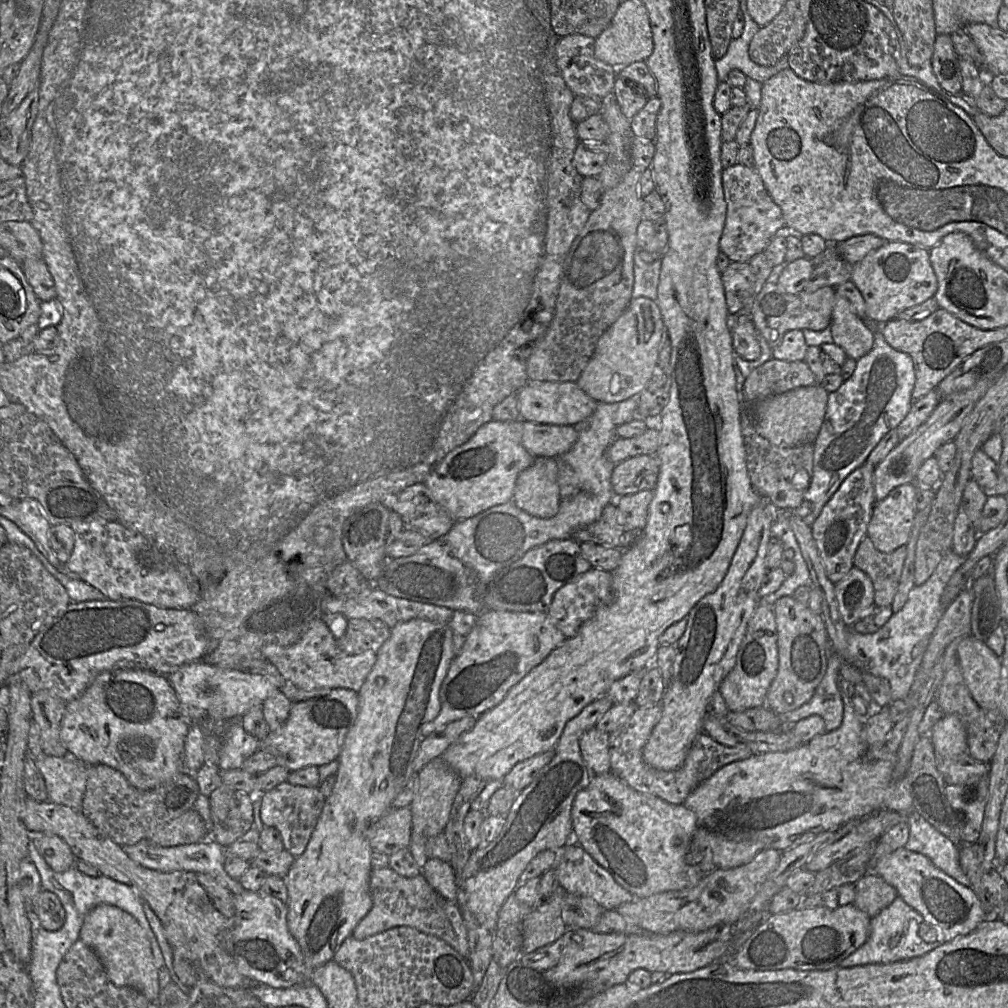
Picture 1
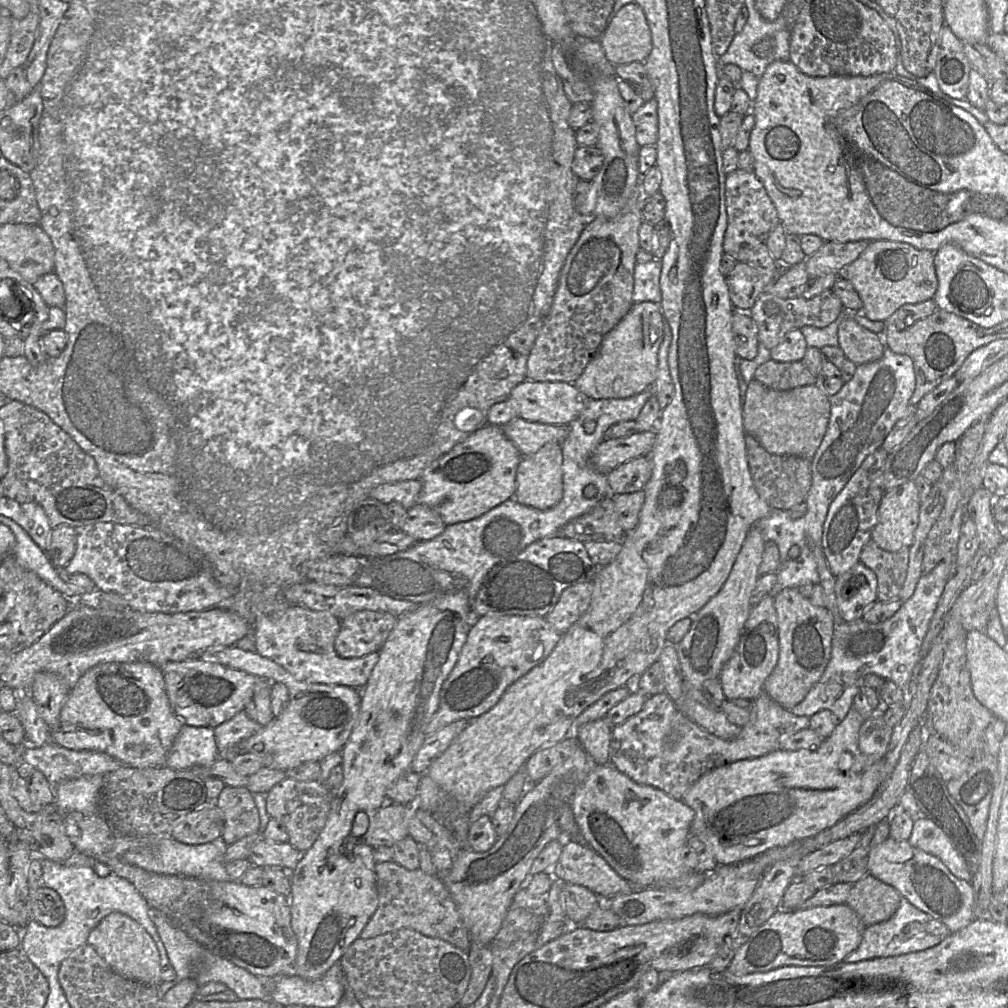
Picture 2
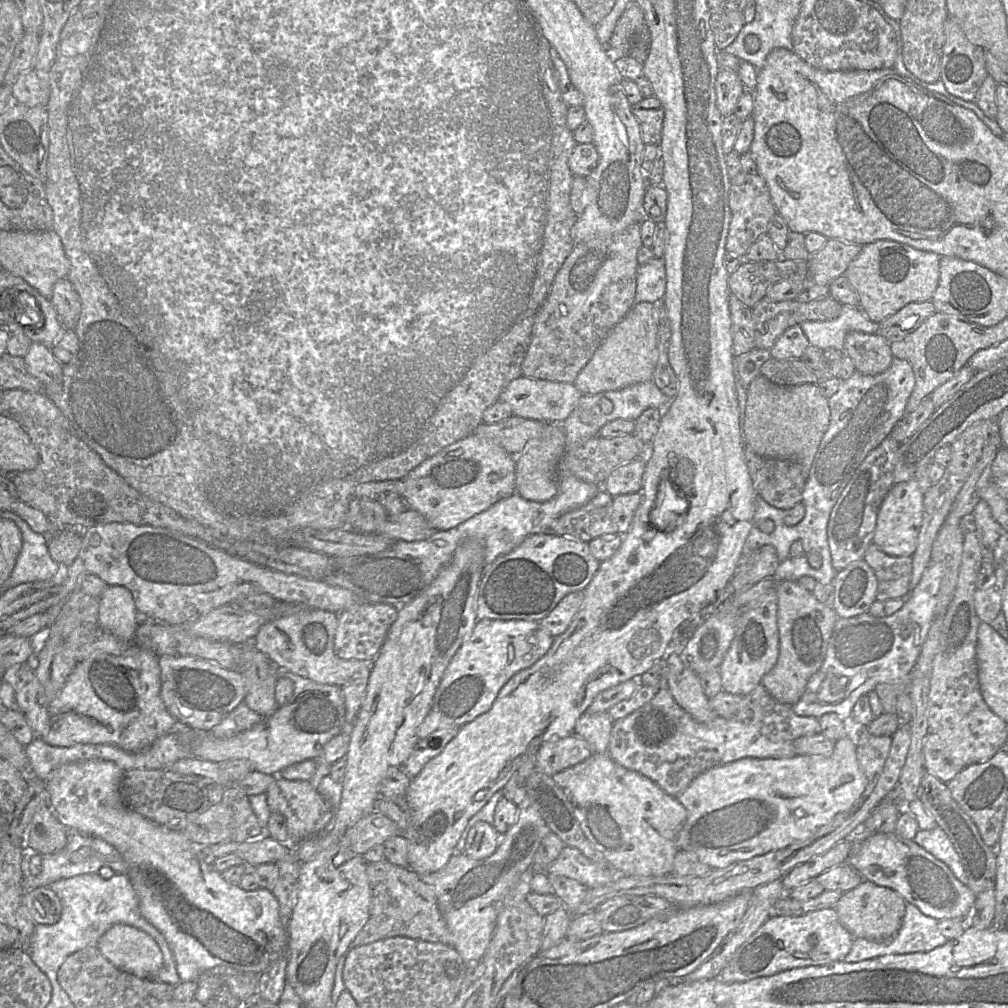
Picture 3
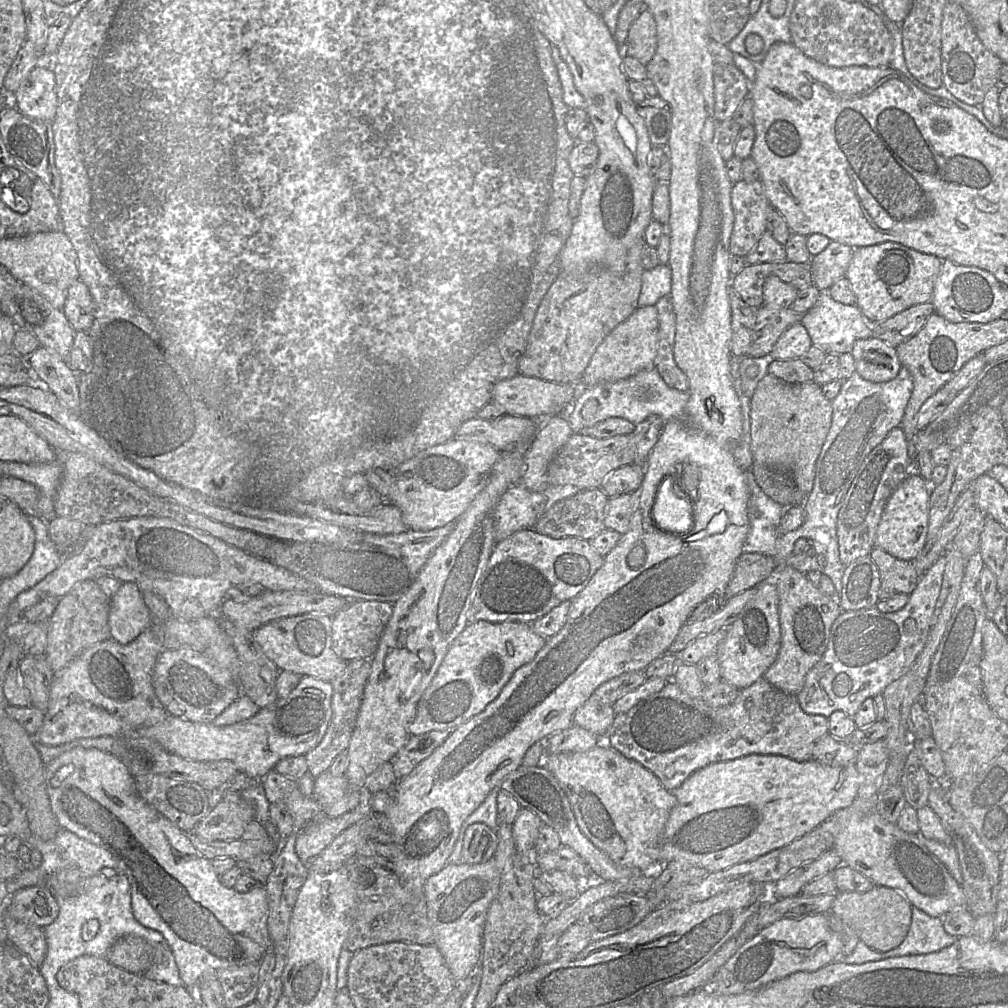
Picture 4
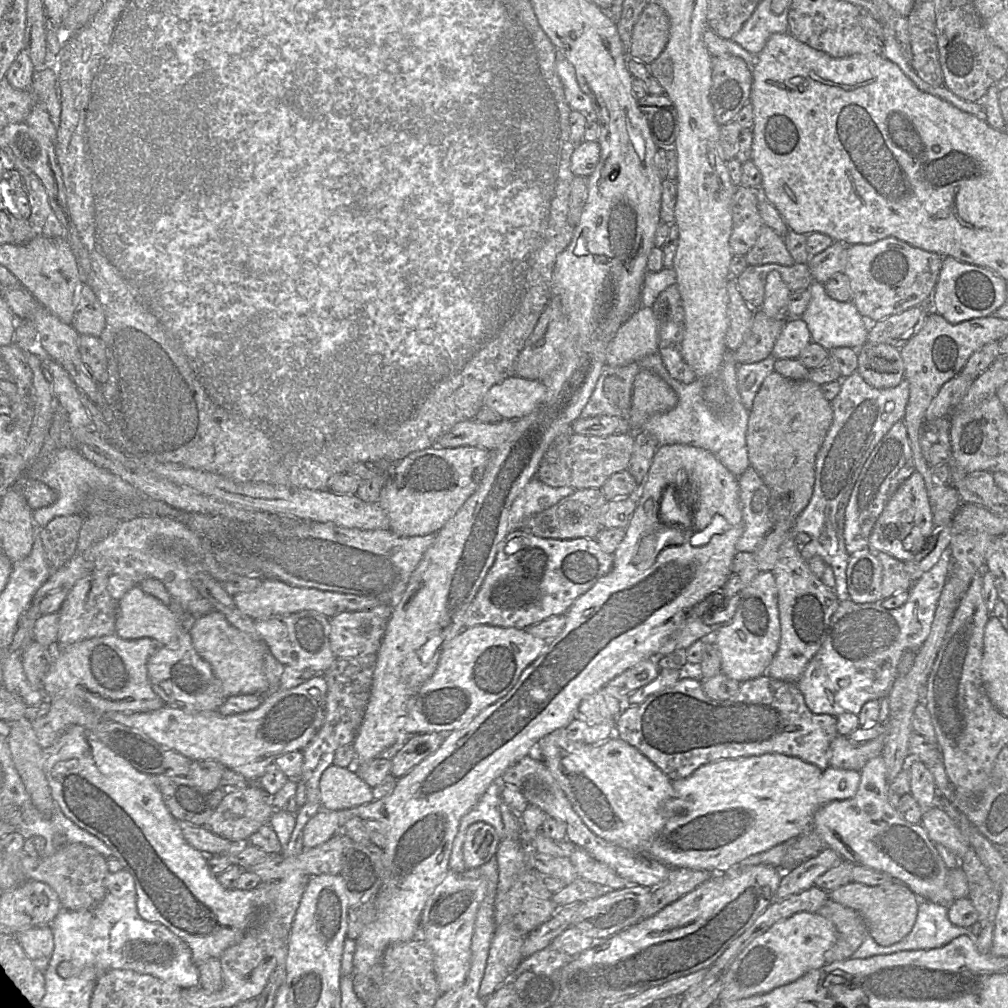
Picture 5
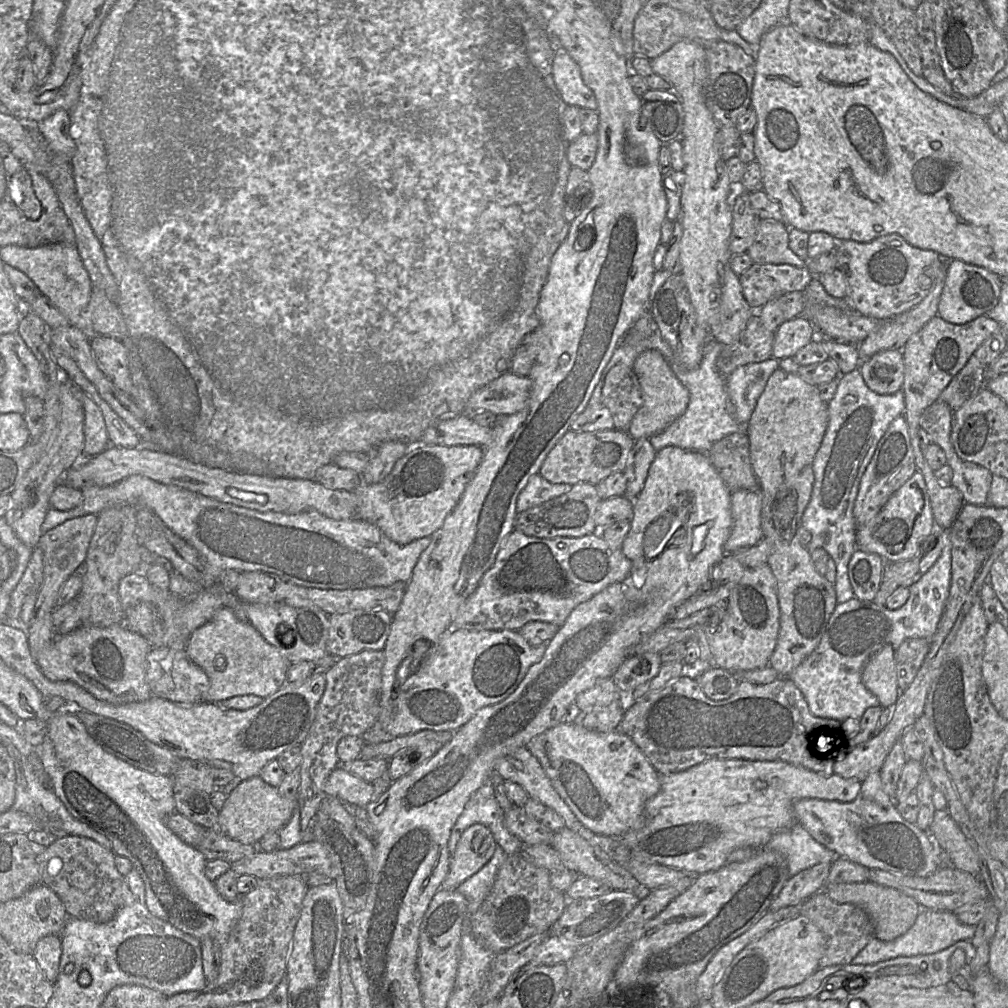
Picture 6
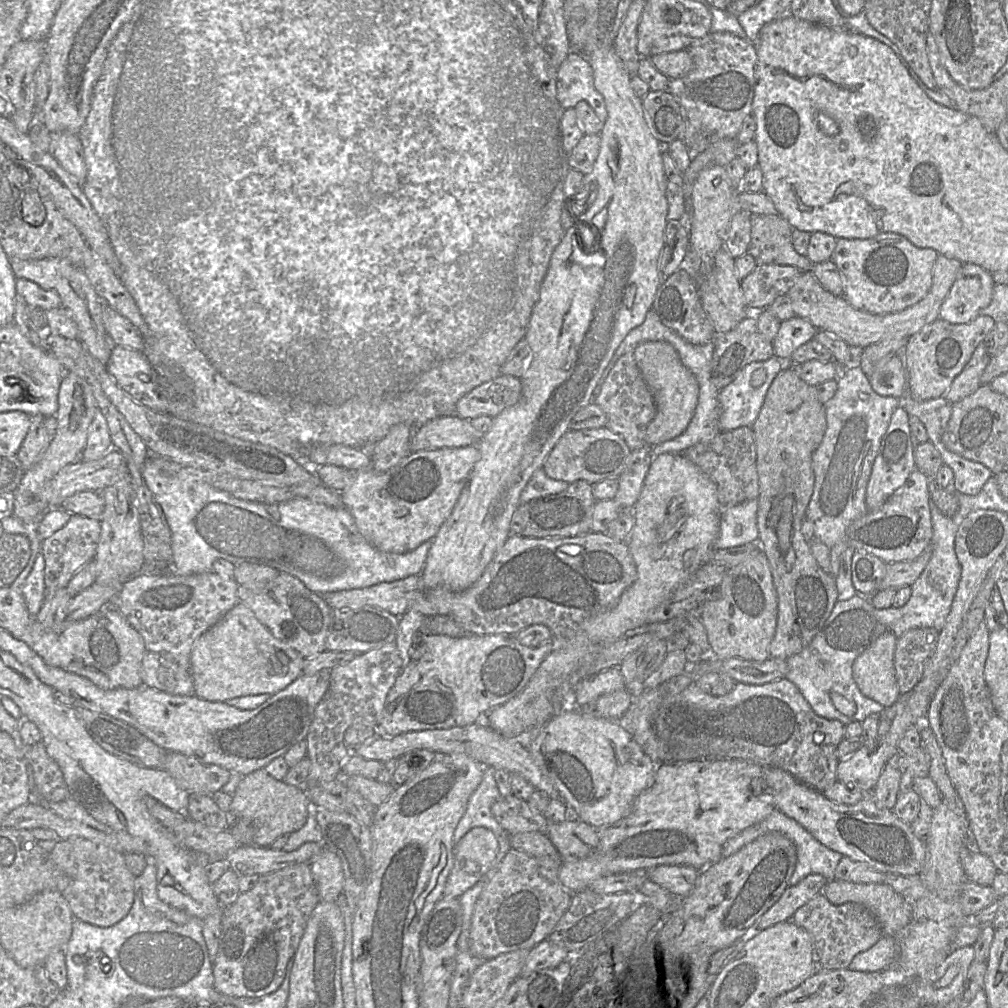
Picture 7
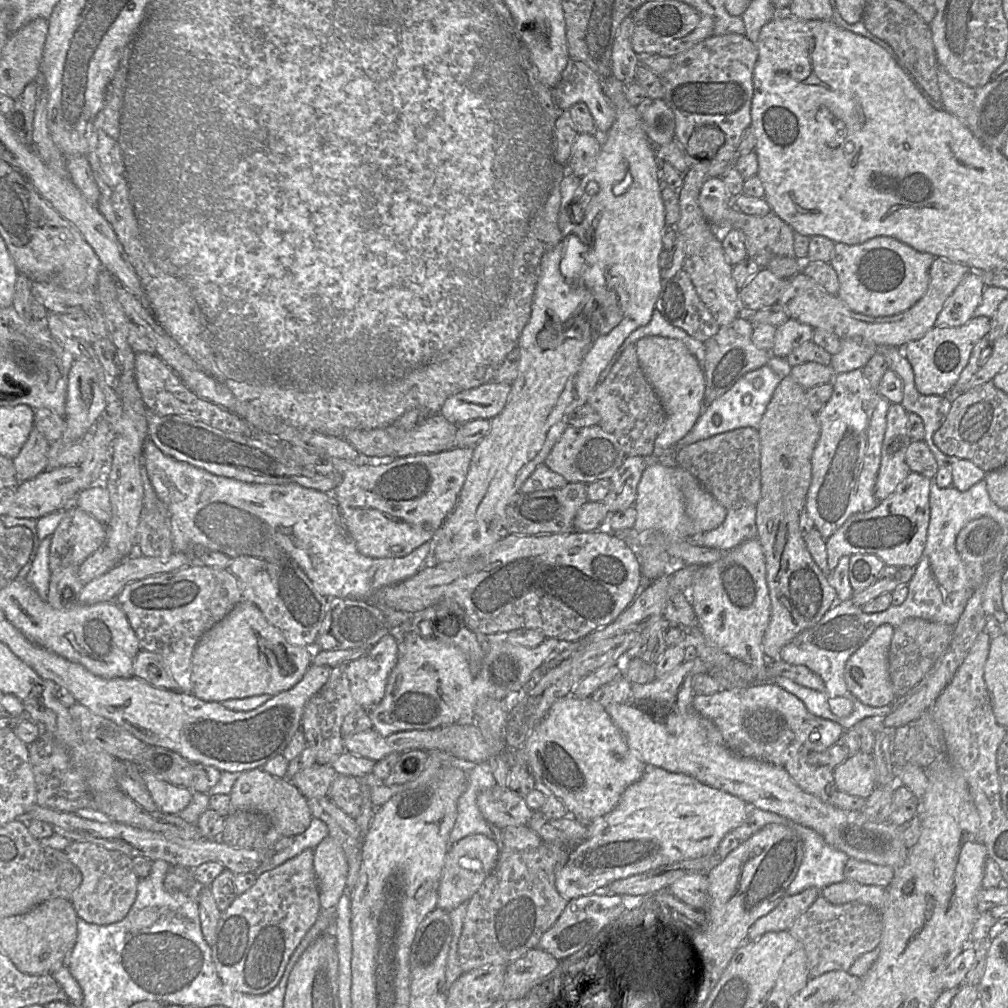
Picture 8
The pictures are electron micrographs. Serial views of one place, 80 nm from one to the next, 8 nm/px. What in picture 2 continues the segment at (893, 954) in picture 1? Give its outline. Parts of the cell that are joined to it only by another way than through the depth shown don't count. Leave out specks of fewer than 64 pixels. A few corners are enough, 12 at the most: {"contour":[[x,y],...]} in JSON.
{"contour":[[902,897],[889,920],[865,927],[844,958],[857,963],[924,951],[943,939]]}

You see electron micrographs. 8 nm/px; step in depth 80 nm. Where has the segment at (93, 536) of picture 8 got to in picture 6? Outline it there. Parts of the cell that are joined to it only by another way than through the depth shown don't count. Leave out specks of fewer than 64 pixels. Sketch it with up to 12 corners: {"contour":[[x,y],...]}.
{"contour":[[95,514],[42,535],[44,578],[33,620],[55,609],[62,585],[83,568]]}

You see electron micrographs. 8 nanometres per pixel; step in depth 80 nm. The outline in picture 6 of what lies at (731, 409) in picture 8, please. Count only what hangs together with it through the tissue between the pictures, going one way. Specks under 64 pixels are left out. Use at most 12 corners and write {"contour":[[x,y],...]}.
{"contour":[[779,360],[736,368],[726,378],[735,419],[749,422]]}

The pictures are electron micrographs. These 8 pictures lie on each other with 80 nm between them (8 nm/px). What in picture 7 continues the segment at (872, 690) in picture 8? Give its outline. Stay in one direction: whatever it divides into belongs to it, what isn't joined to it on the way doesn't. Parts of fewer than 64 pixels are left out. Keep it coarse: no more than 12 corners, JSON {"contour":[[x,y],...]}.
{"contour":[[885,632],[853,662],[861,693],[890,707],[900,692],[897,637]]}

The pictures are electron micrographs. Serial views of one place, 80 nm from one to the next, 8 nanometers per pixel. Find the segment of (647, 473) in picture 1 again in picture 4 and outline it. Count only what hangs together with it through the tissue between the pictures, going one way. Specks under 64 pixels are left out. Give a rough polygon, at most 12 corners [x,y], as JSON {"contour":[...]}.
{"contour":[[644,466],[614,470],[601,489],[610,499],[637,494]]}

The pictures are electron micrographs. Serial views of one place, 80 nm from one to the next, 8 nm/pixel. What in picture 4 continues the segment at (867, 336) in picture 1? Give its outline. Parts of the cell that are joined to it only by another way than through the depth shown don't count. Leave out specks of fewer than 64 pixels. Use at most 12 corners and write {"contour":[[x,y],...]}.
{"contour":[[873,336],[850,353],[856,373],[873,383],[902,366],[896,349]]}

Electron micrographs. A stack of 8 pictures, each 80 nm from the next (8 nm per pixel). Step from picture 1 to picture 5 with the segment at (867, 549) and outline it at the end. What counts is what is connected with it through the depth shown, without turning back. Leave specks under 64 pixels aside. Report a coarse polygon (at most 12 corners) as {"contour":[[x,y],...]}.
{"contour":[[876,555],[883,568],[881,600],[909,591],[913,582],[905,563]]}

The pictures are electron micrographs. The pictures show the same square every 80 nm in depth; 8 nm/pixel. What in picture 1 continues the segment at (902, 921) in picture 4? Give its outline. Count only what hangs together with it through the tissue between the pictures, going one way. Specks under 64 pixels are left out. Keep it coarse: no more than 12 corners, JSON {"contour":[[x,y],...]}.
{"contour":[[868,872],[855,883],[853,904],[871,918],[898,896]]}

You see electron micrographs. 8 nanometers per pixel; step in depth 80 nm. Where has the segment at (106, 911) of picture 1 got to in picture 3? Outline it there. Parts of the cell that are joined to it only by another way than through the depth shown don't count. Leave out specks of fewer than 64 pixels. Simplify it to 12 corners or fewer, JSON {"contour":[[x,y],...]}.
{"contour":[[126,924],[111,926],[96,947],[113,966],[156,979],[156,941]]}

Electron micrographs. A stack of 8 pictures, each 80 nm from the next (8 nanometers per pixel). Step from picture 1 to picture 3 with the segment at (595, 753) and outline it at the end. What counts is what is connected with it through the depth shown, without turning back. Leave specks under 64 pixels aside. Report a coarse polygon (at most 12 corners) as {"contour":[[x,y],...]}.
{"contour":[[585,711],[575,733],[594,753],[607,753],[614,721],[608,711]]}

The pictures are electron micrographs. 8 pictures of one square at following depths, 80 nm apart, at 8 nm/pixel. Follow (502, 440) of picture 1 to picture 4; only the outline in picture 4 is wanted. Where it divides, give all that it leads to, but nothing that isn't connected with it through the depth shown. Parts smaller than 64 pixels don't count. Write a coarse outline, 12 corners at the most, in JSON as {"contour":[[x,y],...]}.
{"contour":[[451,439],[392,471],[409,530],[455,522],[501,452]]}

